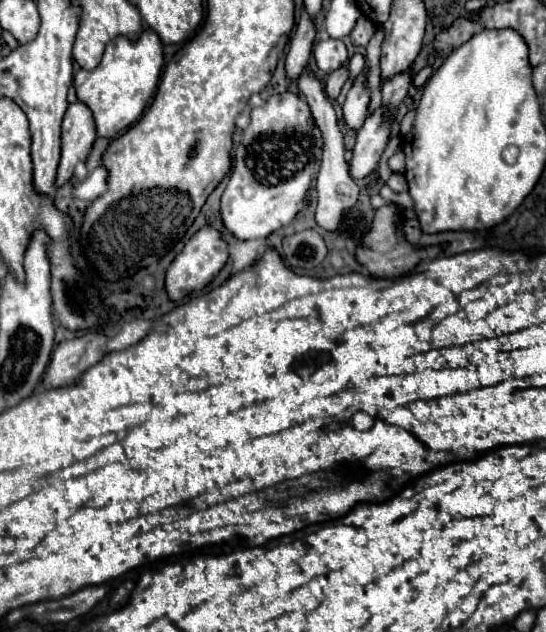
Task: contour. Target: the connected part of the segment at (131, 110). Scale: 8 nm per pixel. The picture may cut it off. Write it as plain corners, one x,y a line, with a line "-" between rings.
145,27
137,35
137,41
131,41
127,37
111,39
105,47
101,63
93,71
79,69
75,73
77,99
89,105
89,109
93,111
99,137
115,139
141,117
143,109
149,103
149,97
153,97
153,93
157,91
161,67
163,43
153,29

